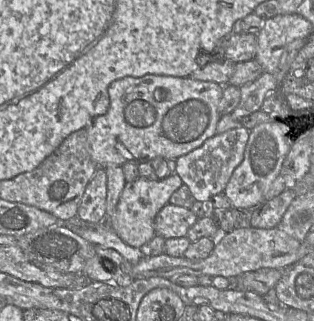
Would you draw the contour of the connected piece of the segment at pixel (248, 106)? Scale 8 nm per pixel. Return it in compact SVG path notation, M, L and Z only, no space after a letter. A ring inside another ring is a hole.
M263 72L256 80L240 87L240 102L231 113L234 119L240 121L261 109L265 98L278 88L278 76Z

